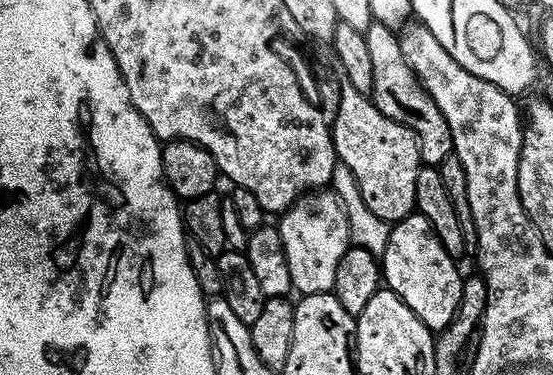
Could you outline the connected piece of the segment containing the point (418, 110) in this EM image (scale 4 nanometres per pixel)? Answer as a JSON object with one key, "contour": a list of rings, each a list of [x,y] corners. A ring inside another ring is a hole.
{"contour":[[[372,23],[365,32],[369,43],[369,59],[373,63],[373,87],[369,94],[372,103],[377,107],[377,111],[381,111],[381,115],[413,131],[419,144],[419,159],[423,165],[438,167],[453,153],[453,135],[449,131],[449,123],[445,123],[445,115],[441,115],[437,103],[423,90],[419,78],[405,59],[396,30]]]}

